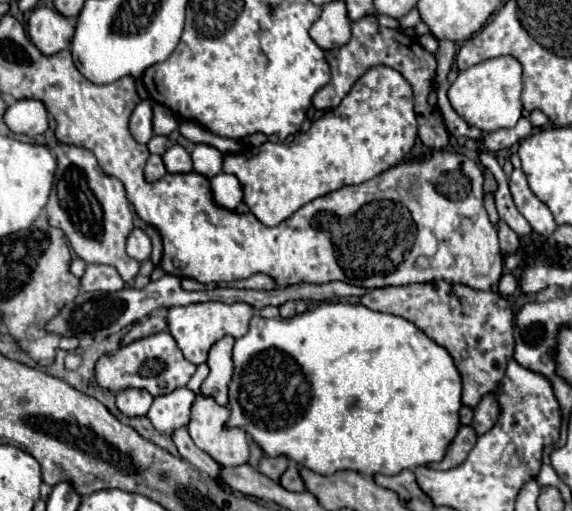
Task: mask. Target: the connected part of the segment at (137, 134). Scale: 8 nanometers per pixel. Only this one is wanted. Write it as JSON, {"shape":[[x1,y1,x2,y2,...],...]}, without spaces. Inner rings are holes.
{"shape":[[142,100,130,116,130,132,136,142,146,144,152,138,152,100]]}

